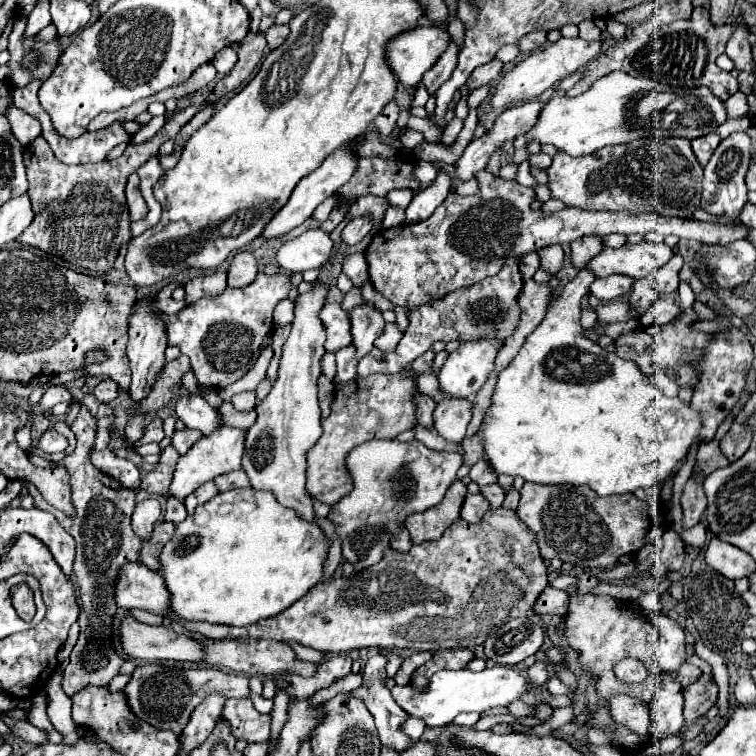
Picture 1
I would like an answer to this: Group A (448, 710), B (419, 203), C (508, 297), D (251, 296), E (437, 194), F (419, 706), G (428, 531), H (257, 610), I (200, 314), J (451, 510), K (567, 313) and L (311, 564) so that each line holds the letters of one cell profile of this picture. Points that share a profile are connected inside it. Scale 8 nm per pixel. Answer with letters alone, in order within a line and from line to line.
A F
B E
C
D I
G J
H L
K

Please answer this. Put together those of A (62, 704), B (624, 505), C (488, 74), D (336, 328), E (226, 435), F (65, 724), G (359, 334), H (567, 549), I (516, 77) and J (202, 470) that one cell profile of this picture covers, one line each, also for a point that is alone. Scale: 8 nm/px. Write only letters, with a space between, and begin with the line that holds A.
A F
B H
C
D
E J
G
I

